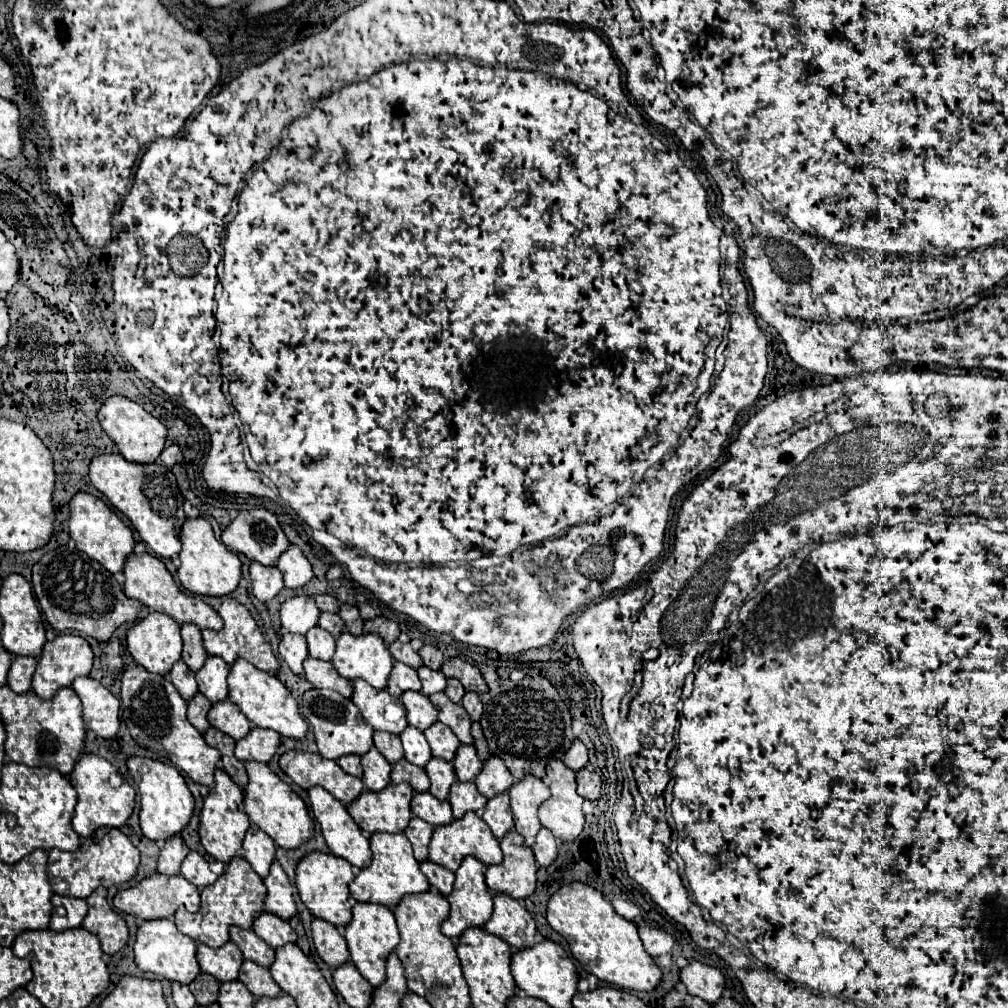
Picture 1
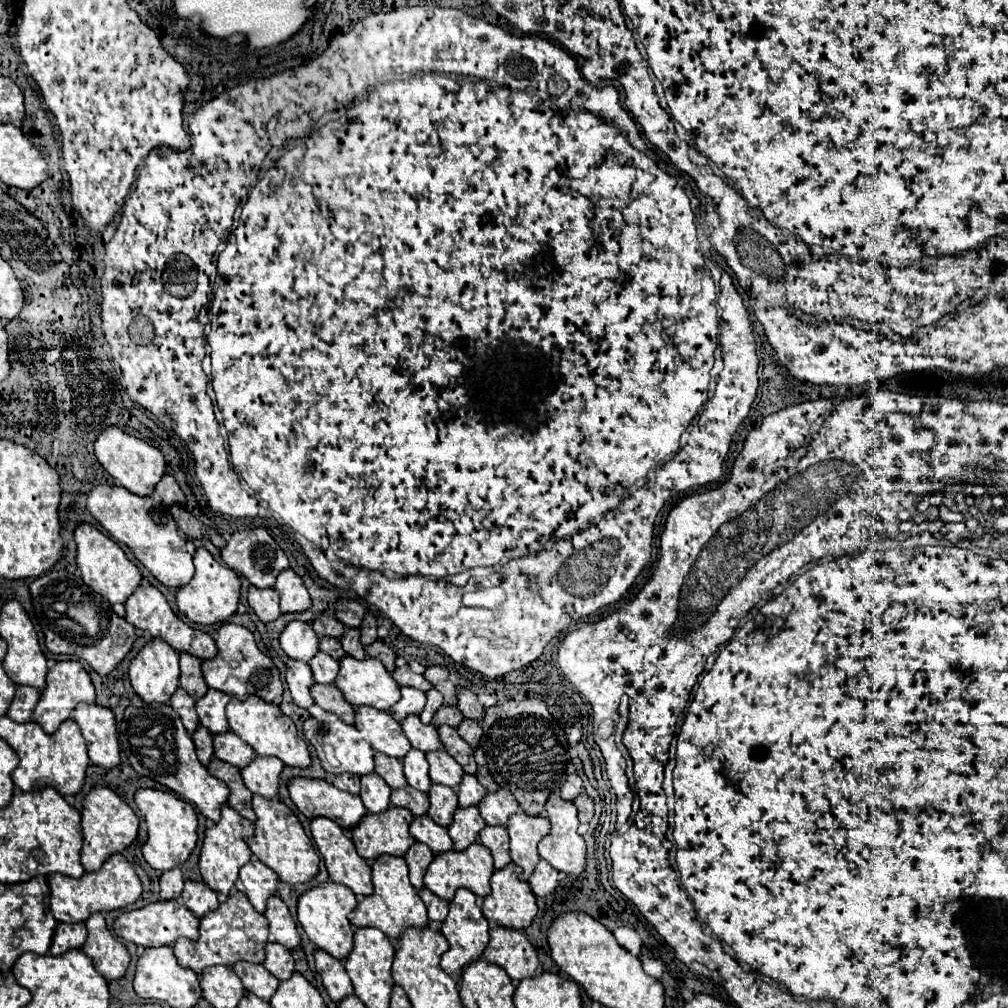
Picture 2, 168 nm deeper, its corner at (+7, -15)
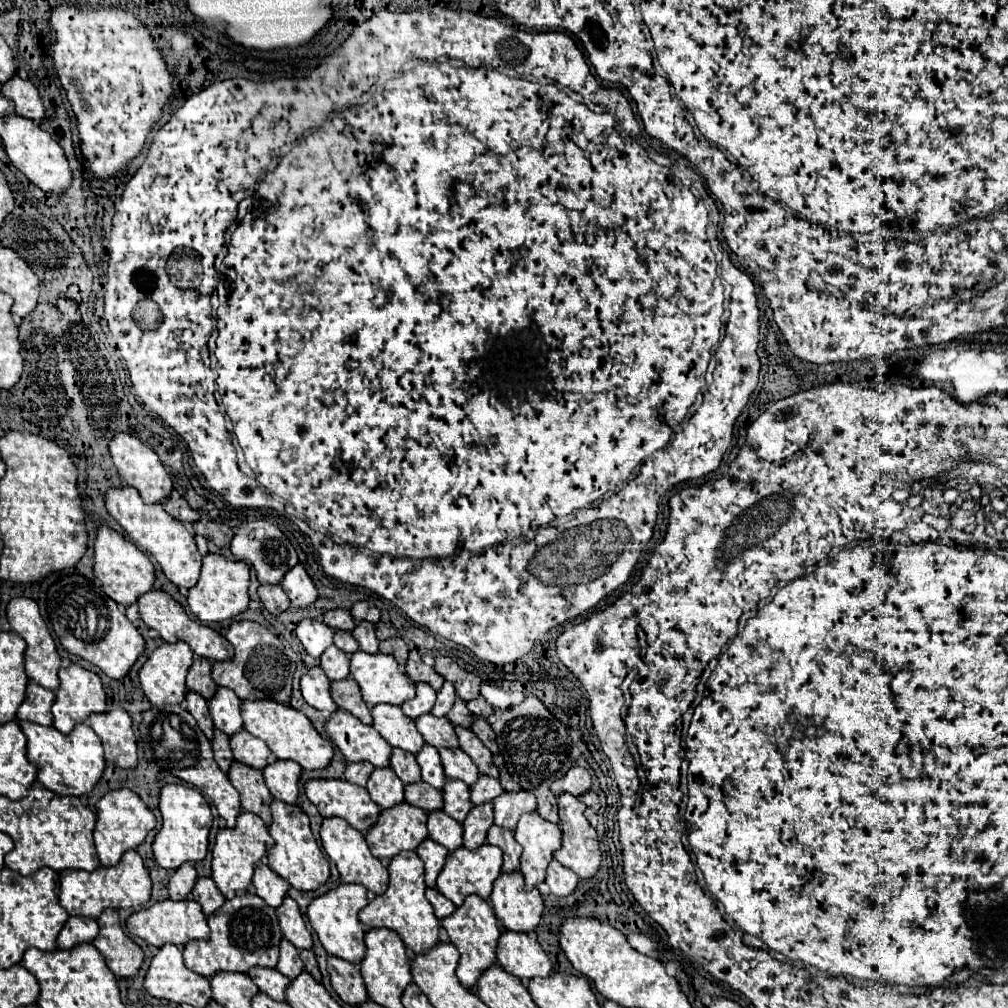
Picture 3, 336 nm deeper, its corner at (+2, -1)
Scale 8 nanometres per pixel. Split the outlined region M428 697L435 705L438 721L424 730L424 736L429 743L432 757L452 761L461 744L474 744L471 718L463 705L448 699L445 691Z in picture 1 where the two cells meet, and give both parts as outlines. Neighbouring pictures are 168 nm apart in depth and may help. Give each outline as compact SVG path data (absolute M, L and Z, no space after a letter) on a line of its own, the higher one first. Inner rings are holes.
M445 691L436 692L436 694L431 694L428 697L435 705L438 721L451 728L451 731L462 744L473 745L474 739L471 735L472 721L465 707L448 699Z
M435 721L430 728L424 730L424 736L429 743L432 757L442 760L452 761L456 750L462 744L451 728L439 721Z

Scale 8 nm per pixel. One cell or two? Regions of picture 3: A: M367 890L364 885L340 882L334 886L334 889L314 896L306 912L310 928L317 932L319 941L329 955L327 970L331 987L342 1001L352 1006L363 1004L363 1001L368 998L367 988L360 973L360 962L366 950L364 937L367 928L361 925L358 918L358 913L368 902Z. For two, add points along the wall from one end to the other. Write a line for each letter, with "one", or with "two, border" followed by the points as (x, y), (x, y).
A: two, border (329, 955), (340, 956), (359, 964)

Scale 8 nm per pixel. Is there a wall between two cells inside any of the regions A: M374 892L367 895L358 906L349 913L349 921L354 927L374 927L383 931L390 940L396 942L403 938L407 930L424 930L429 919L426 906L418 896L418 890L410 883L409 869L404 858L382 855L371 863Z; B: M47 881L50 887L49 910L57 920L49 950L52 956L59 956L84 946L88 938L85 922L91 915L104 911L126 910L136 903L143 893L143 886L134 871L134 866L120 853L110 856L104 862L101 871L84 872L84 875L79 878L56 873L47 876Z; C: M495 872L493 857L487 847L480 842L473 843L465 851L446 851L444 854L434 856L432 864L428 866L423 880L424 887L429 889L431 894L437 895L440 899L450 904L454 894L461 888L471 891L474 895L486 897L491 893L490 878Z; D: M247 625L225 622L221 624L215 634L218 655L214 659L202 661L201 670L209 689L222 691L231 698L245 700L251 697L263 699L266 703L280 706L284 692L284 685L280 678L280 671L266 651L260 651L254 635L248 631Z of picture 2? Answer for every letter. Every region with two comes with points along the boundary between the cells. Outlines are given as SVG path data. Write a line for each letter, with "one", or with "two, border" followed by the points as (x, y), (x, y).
A: one
B: two, border (57, 922), (71, 922), (84, 922)
C: one
D: one

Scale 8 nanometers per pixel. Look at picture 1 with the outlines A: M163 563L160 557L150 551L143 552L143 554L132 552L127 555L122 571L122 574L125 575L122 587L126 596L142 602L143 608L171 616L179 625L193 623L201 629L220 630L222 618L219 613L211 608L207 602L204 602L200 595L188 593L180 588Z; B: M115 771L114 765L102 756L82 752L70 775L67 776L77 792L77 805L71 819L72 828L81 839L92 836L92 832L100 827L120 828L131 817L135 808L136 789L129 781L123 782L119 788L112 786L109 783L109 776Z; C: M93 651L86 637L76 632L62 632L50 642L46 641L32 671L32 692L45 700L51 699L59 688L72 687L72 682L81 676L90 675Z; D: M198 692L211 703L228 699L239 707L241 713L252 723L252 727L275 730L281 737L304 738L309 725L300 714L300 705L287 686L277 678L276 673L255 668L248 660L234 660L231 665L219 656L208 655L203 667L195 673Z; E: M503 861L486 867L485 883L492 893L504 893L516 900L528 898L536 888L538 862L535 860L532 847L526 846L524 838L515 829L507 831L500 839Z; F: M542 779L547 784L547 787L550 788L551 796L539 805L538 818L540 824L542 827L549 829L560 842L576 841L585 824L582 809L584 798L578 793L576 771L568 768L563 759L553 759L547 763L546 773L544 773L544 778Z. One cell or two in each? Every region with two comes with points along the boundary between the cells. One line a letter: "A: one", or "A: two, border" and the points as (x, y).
A: one
B: one
C: one
D: two, border (229, 665), (226, 678), (228, 698)
E: one
F: one

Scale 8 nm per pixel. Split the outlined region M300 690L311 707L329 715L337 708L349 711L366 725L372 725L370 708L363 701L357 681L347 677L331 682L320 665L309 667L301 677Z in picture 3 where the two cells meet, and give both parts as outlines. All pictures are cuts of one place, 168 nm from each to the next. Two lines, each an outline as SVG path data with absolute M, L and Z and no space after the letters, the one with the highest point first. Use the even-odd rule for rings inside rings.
M320 665L307 668L300 682L300 690L305 702L327 715L334 713L338 708L330 694L330 683L332 682Z
M351 676L330 683L330 694L338 708L349 711L362 723L372 725L371 710L363 701L357 681L354 681Z

